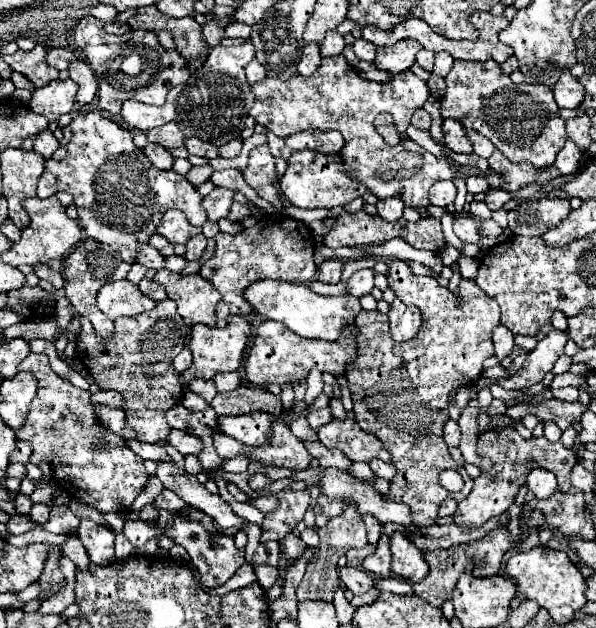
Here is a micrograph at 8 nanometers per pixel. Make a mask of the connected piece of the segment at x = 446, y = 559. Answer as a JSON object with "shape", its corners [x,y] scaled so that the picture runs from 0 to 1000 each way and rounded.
{"shape":[[[832,841],[826,847],[819,847],[812,857],[789,863],[789,866],[768,866],[758,869],[752,876],[725,876],[725,879],[711,879],[711,892],[721,901],[718,917],[695,930],[695,943],[698,949],[705,949],[708,955],[715,955],[725,965],[742,965],[748,955],[755,955],[758,939],[765,933],[765,924],[775,911],[785,911],[792,917],[832,917],[839,908],[839,892],[842,892],[842,879],[856,876],[859,869],[866,869],[862,863],[856,863],[856,854],[849,847],[849,841]]]}

